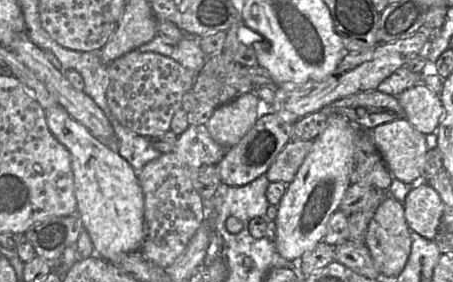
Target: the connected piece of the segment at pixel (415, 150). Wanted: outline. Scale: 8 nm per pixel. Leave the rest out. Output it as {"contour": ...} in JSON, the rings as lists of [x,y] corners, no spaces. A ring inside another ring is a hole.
{"contour":[[[407,119],[378,125],[372,131],[375,146],[393,177],[410,184],[423,175],[425,155],[428,152],[426,135],[417,131]]]}

